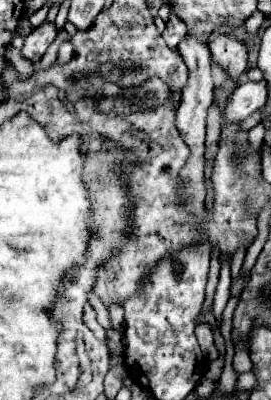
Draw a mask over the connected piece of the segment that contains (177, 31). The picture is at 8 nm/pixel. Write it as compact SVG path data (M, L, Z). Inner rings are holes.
M171 19L171 23L167 23L167 27L165 27L165 31L163 31L165 43L169 45L169 49L175 49L175 51L177 51L179 43L181 43L181 39L183 39L185 35L187 35L187 29L185 29L181 23L177 23L177 19Z

